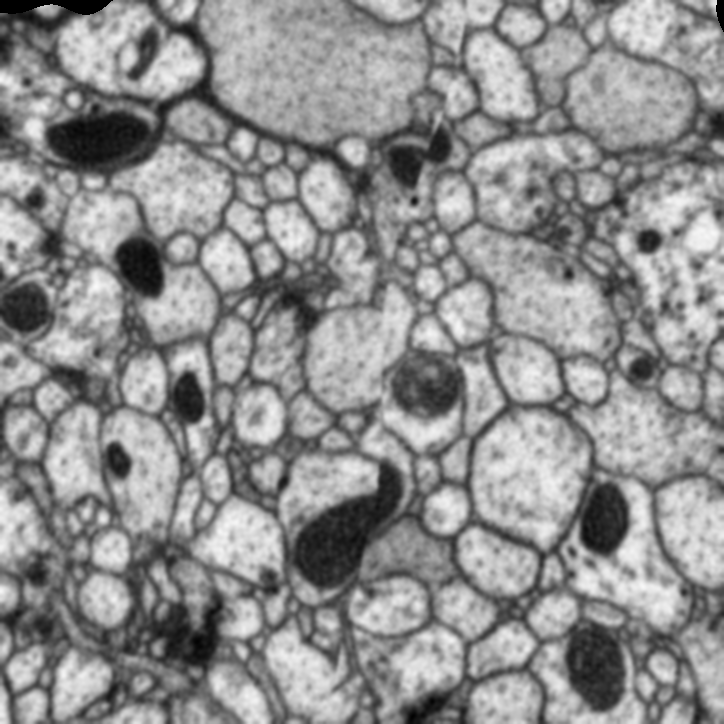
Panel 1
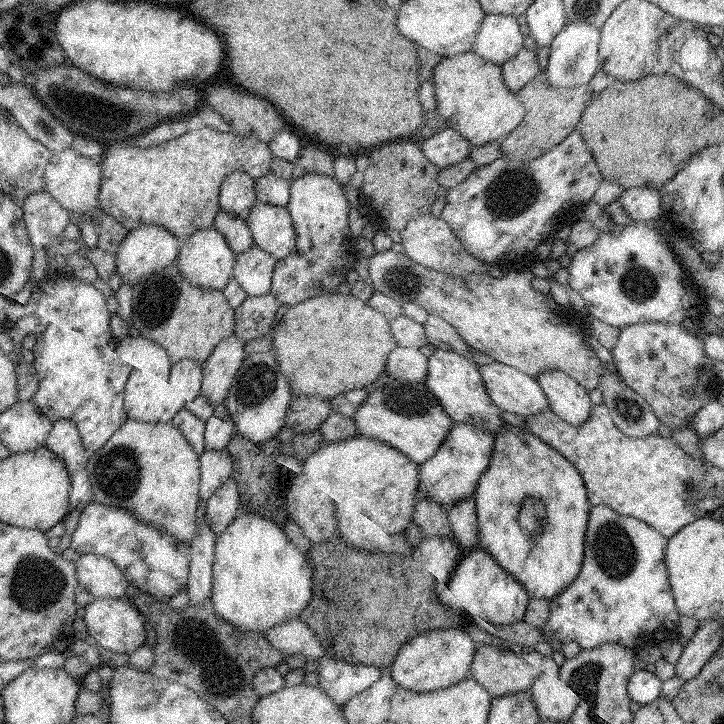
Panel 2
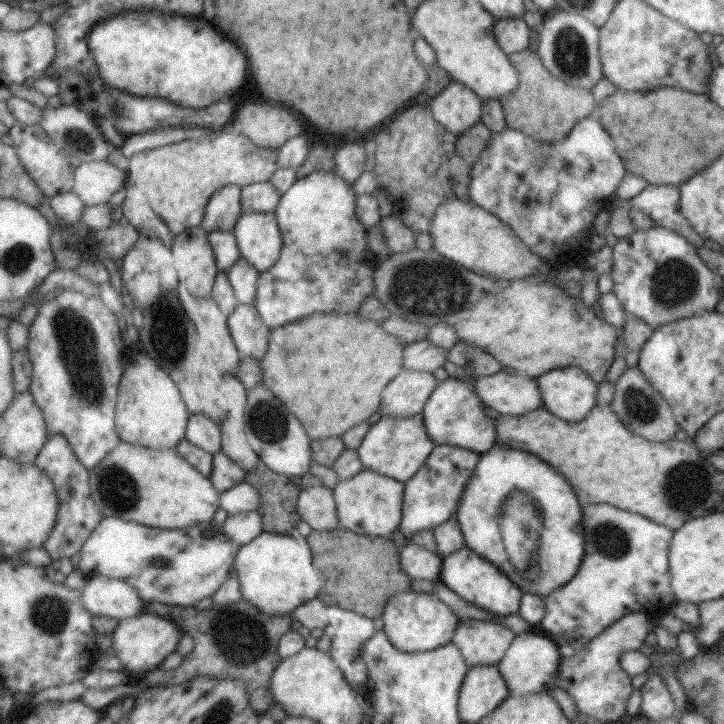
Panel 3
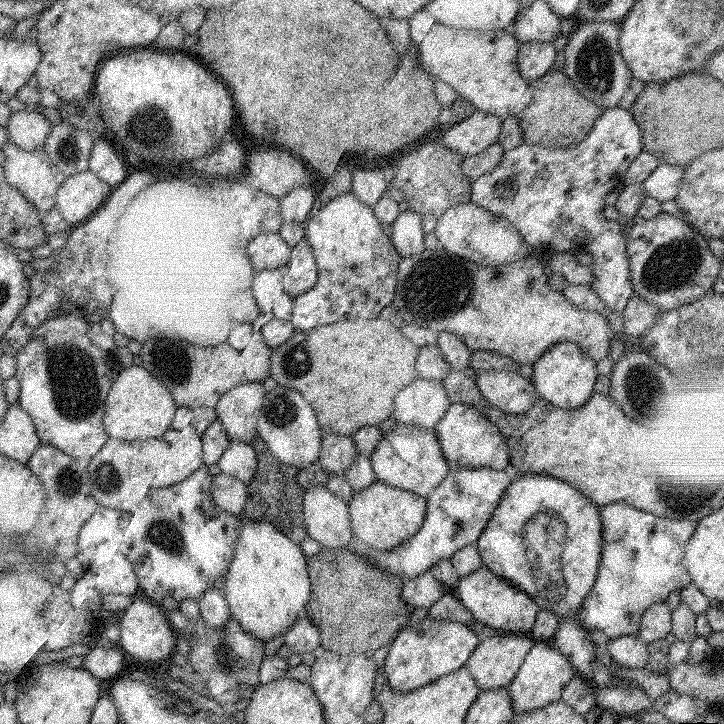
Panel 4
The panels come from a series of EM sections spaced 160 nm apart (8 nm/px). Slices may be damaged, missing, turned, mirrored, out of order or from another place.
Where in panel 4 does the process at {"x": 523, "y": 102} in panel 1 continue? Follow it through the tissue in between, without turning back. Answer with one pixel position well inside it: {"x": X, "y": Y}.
{"x": 481, "y": 65}

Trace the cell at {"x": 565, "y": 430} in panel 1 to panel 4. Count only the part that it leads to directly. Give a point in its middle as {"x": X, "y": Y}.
{"x": 545, "y": 538}

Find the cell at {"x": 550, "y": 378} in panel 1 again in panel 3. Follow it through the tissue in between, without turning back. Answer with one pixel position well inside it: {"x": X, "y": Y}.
{"x": 510, "y": 394}

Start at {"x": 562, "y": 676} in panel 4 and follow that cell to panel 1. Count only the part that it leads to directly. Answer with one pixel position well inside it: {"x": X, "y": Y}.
{"x": 556, "y": 611}

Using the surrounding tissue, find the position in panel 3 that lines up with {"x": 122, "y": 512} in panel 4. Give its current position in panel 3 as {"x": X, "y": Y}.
{"x": 136, "y": 520}

